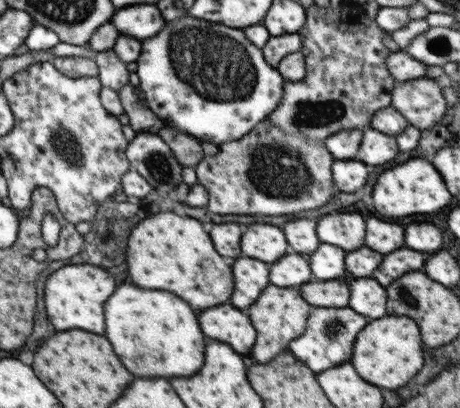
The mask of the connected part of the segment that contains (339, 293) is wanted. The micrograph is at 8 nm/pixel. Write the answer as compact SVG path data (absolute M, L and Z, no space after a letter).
M338 280L330 282L308 282L302 286L302 296L312 306L322 308L344 308L350 300L350 290Z

